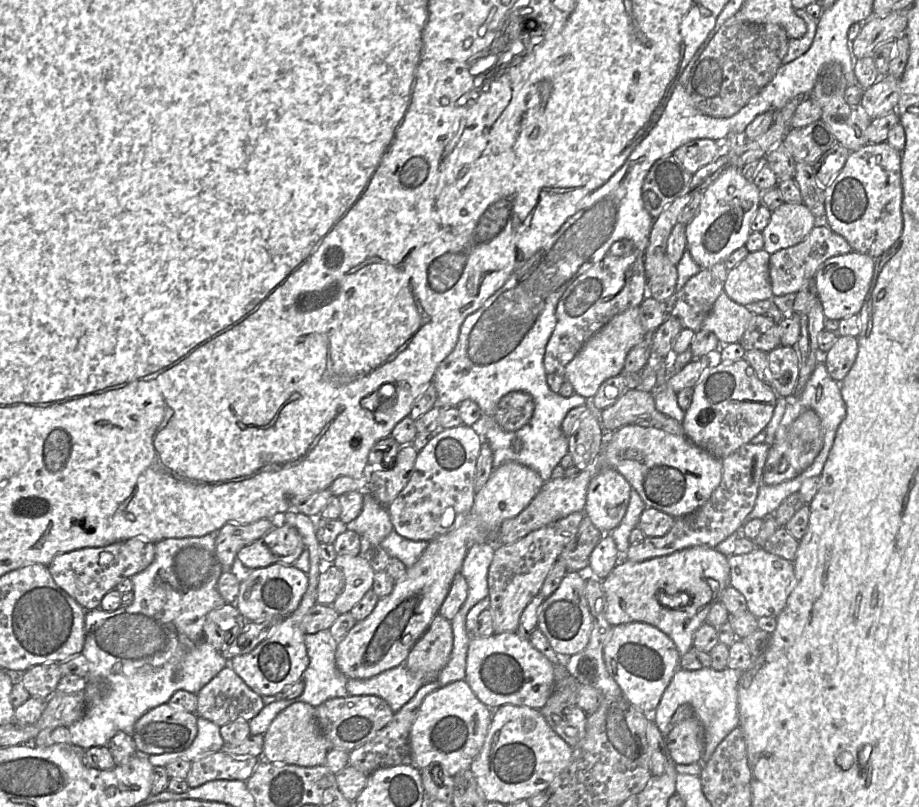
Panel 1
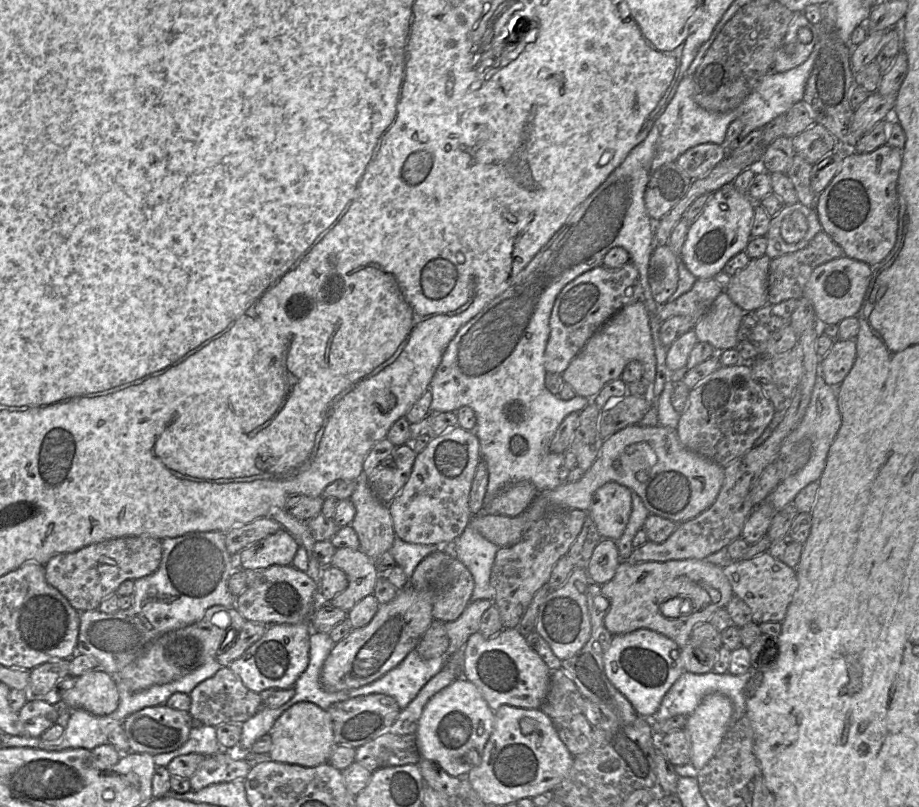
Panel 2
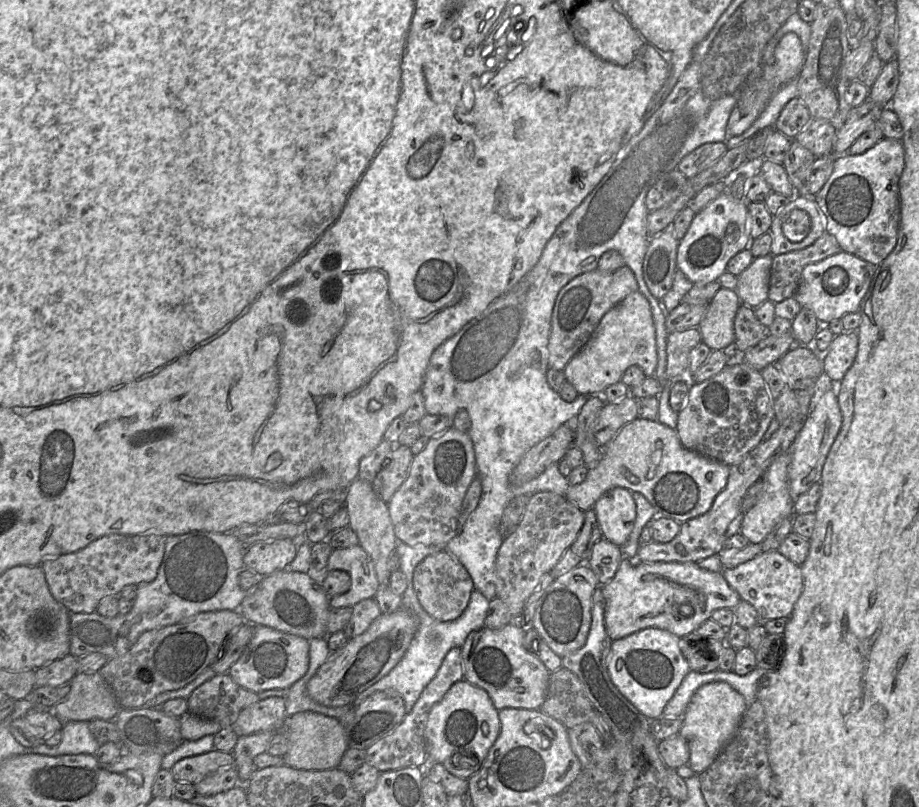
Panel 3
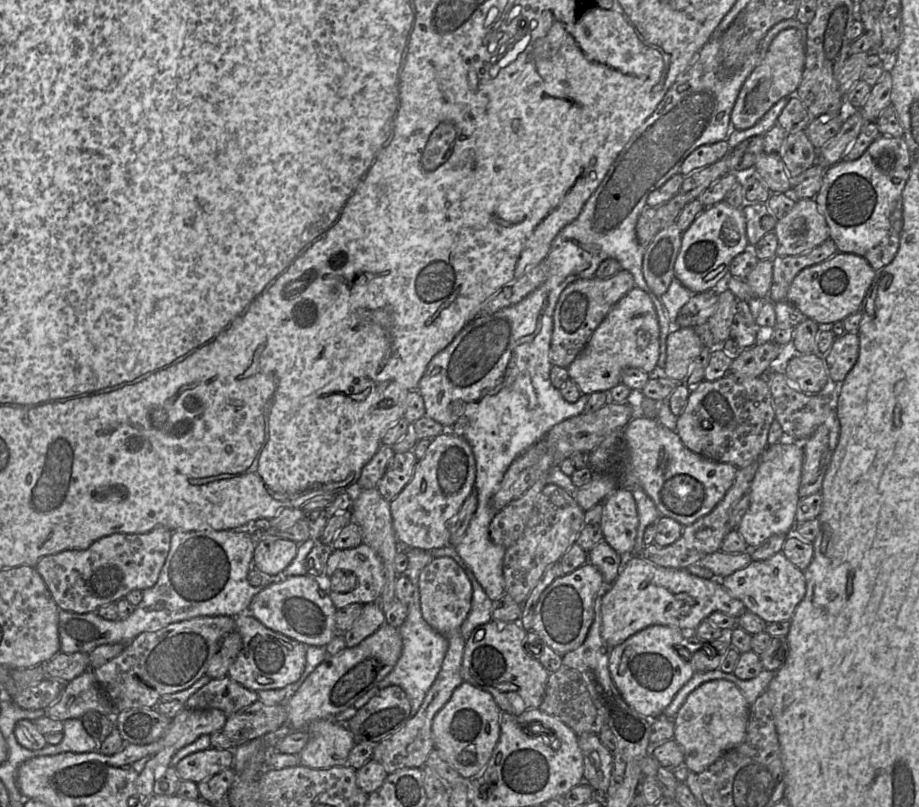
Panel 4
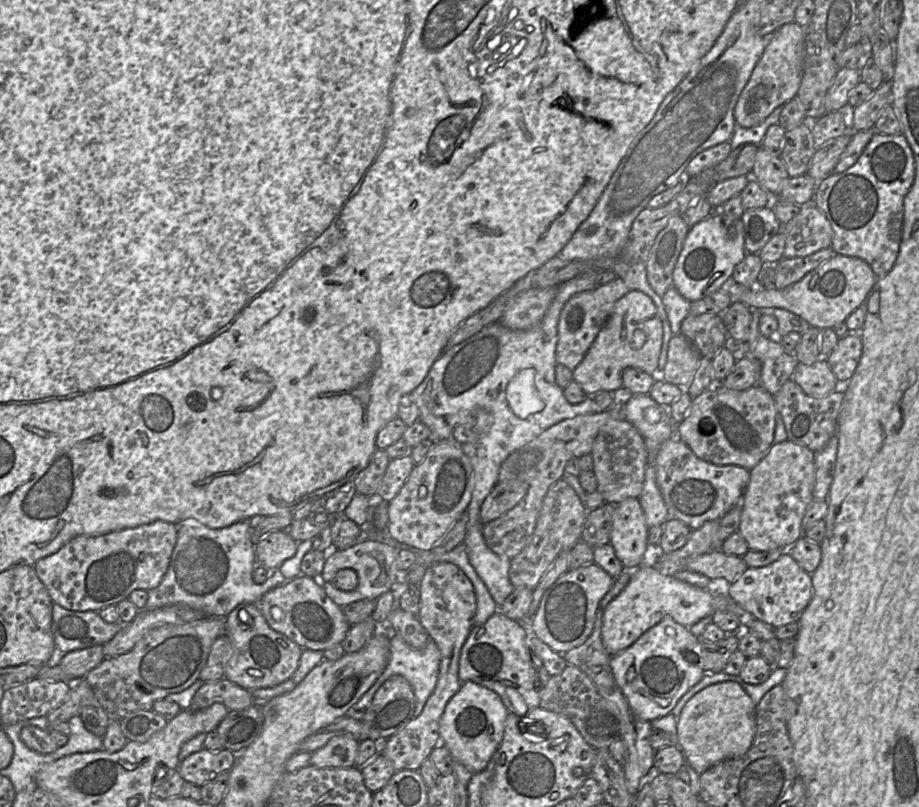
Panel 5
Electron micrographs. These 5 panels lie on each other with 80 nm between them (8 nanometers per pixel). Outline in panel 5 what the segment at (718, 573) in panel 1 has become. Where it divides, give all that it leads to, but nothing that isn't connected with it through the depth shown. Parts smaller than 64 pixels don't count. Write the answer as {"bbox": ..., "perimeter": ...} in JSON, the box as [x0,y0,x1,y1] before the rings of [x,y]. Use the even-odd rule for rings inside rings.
{"bbox":[601,557,754,656],"perimeter":[[[652,557],[631,571],[626,587],[603,610],[601,637],[605,649],[614,656],[631,646],[644,632],[665,618],[692,627],[701,619],[712,616],[717,610],[734,614],[740,625],[740,632],[751,624],[754,617],[733,601],[726,593],[711,593],[707,589],[678,580],[672,575],[660,572],[652,563]]]}

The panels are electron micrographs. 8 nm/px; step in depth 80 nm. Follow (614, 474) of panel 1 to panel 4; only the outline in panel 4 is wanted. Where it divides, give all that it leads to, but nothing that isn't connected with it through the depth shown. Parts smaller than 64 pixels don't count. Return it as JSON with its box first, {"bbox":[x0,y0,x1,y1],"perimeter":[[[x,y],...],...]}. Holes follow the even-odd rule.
{"bbox":[601,487,639,555],"perimeter":[[[619,487],[601,504],[603,541],[619,555],[631,555],[639,524],[632,490]]]}

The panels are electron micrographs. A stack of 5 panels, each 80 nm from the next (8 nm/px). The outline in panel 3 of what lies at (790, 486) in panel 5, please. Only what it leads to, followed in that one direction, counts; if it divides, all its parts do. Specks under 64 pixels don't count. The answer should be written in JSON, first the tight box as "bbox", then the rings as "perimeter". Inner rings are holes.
{"bbox":[740,452,794,544],"perimeter":[[[788,452],[776,458],[761,478],[762,493],[744,514],[740,534],[751,544],[761,544],[784,518],[792,518],[794,500],[788,488]]]}

